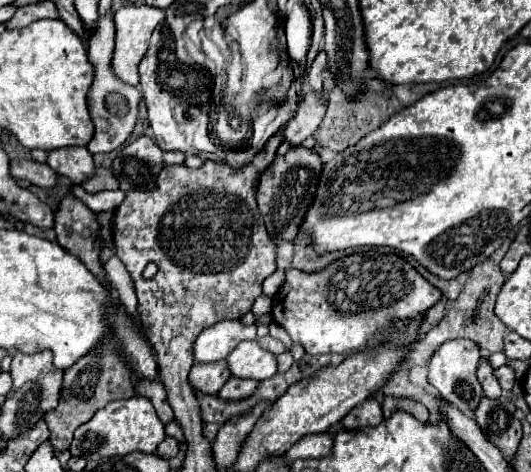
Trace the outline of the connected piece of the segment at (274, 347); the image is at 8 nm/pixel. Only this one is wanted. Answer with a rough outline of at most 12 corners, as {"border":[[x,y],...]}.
{"border":[[270,335],[256,339],[258,345],[274,355],[286,351],[282,341]]}

